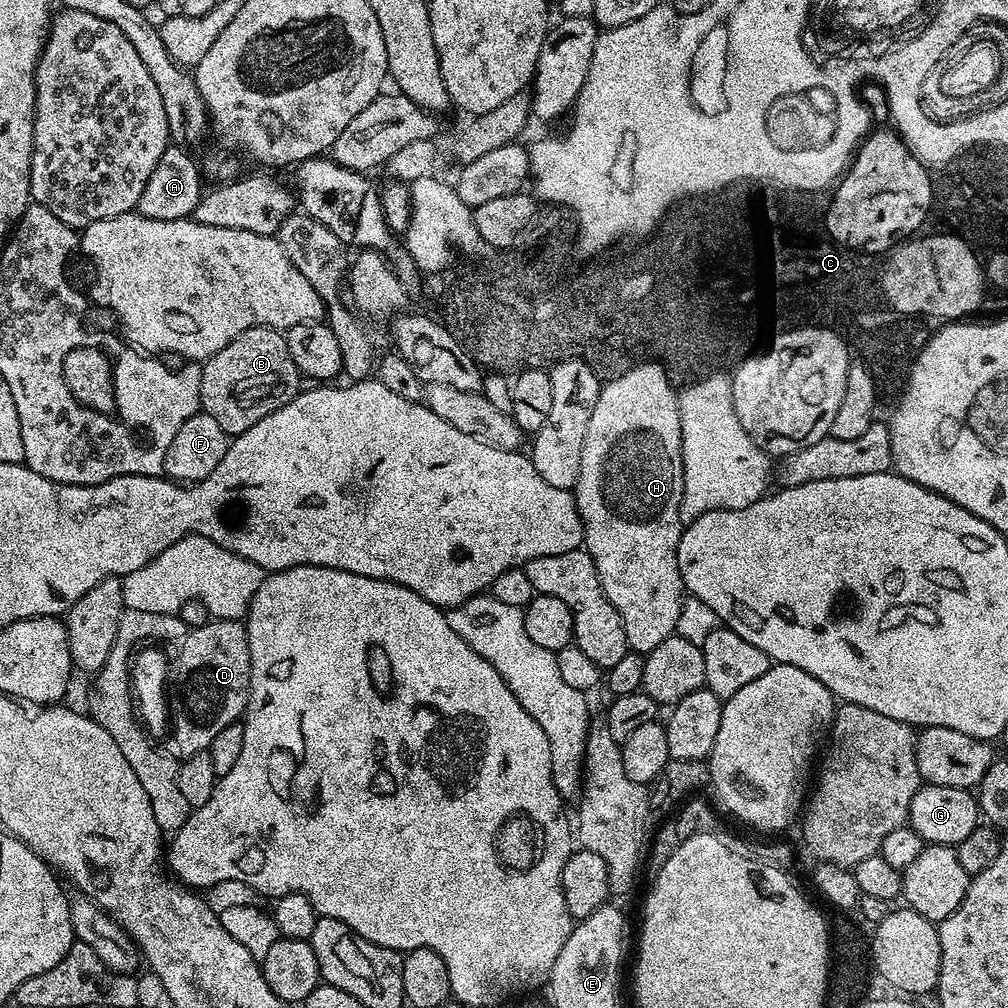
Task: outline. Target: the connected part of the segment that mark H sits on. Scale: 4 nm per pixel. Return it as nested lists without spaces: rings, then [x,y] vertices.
[[[645,362],[643,364],[634,364],[629,372],[624,372],[621,376],[616,376],[614,379],[607,381],[601,387],[598,394],[598,402],[594,402],[594,414],[590,414],[590,426],[586,426],[586,442],[582,442],[582,466],[578,466],[578,478],[576,479],[576,487],[574,495],[576,497],[576,509],[584,523],[584,542],[583,547],[590,554],[590,558],[594,562],[594,566],[598,570],[598,578],[602,590],[606,594],[606,598],[610,598],[610,606],[614,606],[614,610],[618,610],[618,618],[622,618],[622,626],[626,630],[626,642],[629,649],[633,652],[647,654],[650,650],[654,650],[654,646],[659,646],[661,642],[666,642],[666,638],[670,638],[678,626],[678,613],[682,611],[682,602],[685,598],[684,583],[682,582],[682,574],[678,570],[678,542],[680,535],[686,527],[685,521],[680,518],[680,507],[682,506],[682,494],[684,493],[684,467],[682,466],[682,422],[680,421],[680,402],[678,399],[677,389],[672,389],[670,385],[670,377],[664,371],[664,367],[655,362]]]

